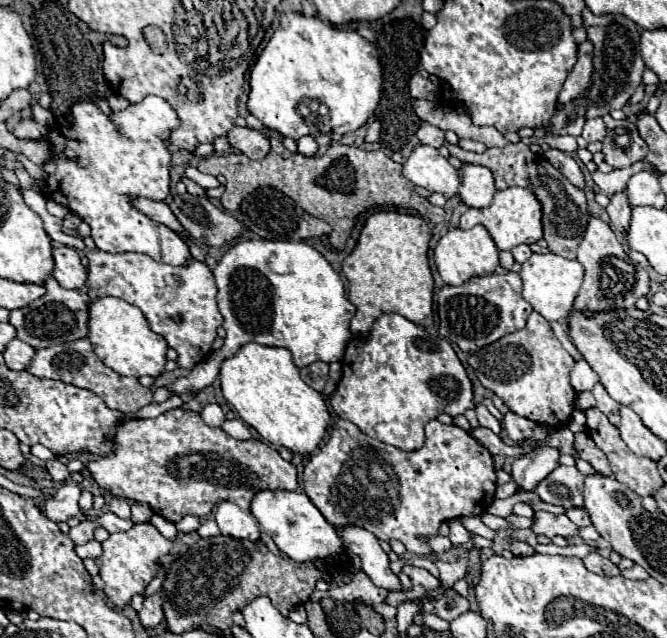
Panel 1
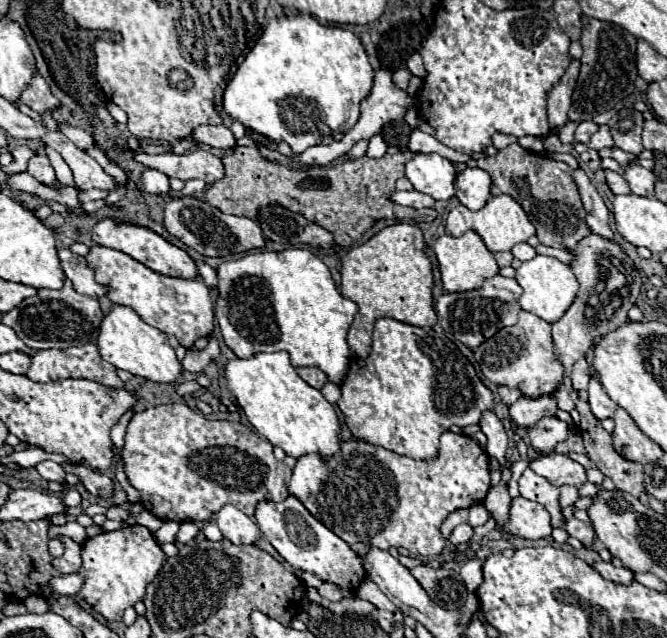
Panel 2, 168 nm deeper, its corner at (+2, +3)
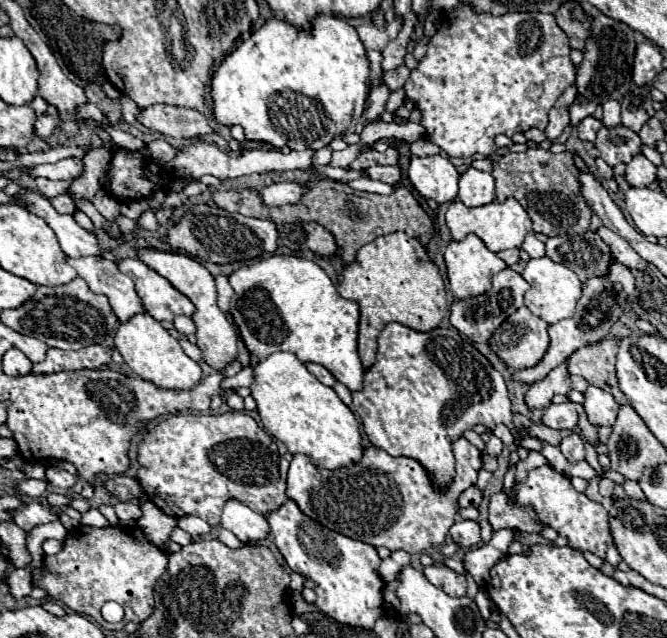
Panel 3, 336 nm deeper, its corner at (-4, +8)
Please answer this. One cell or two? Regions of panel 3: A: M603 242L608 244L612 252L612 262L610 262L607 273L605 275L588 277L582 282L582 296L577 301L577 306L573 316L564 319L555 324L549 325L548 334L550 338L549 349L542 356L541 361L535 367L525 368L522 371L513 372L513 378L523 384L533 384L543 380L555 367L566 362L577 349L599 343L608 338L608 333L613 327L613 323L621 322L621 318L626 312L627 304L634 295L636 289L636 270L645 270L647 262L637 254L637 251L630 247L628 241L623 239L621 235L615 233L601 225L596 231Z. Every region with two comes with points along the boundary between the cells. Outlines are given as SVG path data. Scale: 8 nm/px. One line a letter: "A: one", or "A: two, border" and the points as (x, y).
A: two, border (612, 258), (614, 257), (626, 264), (634, 271)

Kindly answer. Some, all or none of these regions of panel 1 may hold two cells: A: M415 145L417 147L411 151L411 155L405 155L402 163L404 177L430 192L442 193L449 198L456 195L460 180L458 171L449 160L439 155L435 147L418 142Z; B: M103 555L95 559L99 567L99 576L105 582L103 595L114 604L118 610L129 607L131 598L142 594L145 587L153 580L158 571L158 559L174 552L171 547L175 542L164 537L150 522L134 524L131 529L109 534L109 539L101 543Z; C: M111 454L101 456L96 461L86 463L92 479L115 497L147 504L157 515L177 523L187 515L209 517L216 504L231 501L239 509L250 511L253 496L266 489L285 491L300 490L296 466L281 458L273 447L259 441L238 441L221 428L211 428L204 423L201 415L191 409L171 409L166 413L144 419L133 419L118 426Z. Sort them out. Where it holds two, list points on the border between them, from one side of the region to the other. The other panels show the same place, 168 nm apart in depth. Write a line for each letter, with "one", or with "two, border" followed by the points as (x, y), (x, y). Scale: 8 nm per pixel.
A: one
B: one
C: one

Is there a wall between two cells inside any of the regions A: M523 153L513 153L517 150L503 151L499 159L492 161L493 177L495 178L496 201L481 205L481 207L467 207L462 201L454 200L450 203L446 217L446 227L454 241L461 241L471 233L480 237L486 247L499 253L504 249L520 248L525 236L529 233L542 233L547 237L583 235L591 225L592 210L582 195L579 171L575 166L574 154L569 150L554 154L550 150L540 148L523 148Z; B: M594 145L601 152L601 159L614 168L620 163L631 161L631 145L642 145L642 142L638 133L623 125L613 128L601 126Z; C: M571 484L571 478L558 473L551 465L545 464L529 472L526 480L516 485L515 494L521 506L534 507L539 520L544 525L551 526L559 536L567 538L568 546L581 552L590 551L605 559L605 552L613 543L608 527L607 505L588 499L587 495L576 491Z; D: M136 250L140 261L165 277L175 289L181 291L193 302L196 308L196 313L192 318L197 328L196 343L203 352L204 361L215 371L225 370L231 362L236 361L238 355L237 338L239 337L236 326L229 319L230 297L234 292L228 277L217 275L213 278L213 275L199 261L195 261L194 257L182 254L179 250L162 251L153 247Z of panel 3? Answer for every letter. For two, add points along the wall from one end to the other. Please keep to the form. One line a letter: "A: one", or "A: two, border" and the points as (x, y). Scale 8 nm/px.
A: two, border (496, 200), (503, 201), (512, 196), (530, 218), (533, 231)
B: one
C: one
D: two, border (214, 278), (217, 305), (228, 315)

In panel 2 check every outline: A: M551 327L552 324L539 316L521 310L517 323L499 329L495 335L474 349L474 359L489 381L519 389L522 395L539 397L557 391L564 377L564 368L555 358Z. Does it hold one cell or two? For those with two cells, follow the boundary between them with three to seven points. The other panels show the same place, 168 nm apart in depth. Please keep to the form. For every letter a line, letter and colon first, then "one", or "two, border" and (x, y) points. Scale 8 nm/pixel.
A: one

